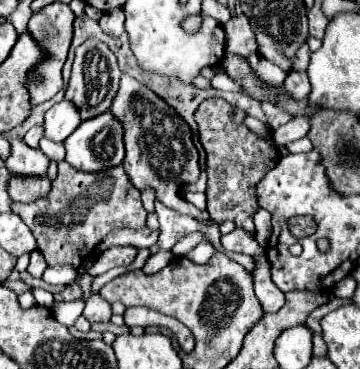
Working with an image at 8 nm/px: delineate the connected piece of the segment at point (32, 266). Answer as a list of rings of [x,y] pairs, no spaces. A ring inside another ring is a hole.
[[[34,251],[30,254],[30,263],[27,271],[36,278],[41,278],[47,263],[39,251]]]

